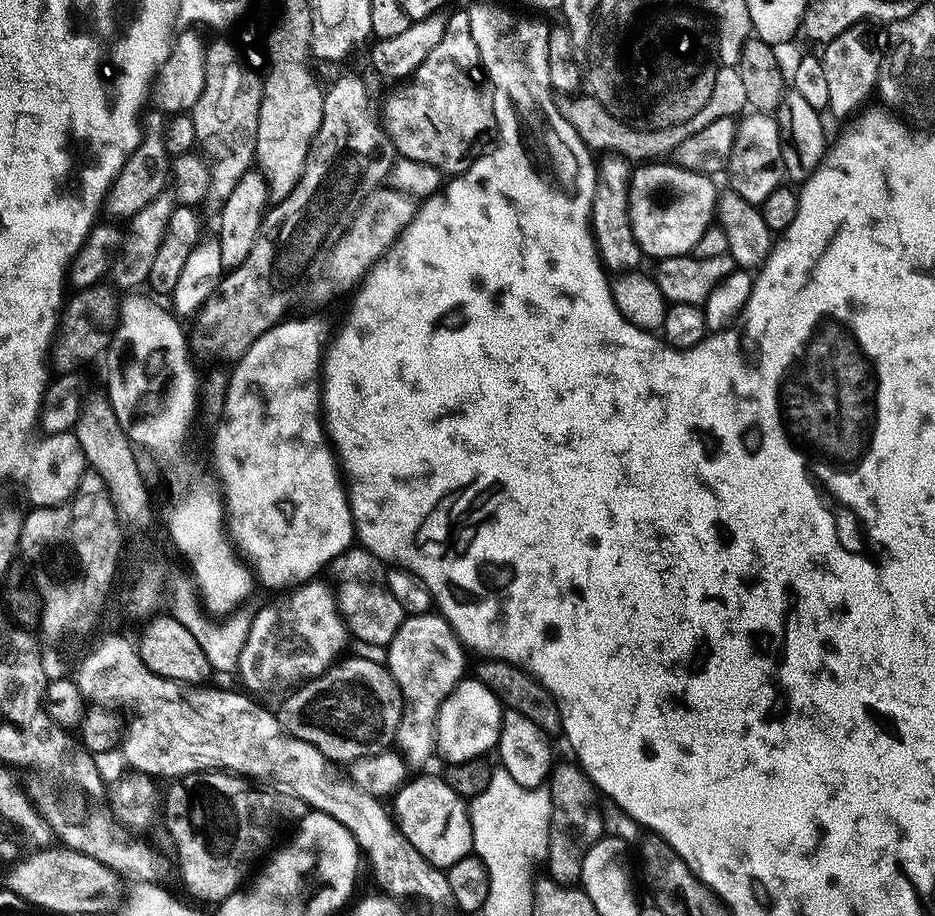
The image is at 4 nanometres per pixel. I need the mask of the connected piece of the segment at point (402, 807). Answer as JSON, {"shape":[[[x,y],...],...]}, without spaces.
{"shape":[[[439,775],[409,779],[395,793],[394,819],[400,833],[434,867],[450,869],[472,852],[472,817],[465,797],[458,795]]]}

